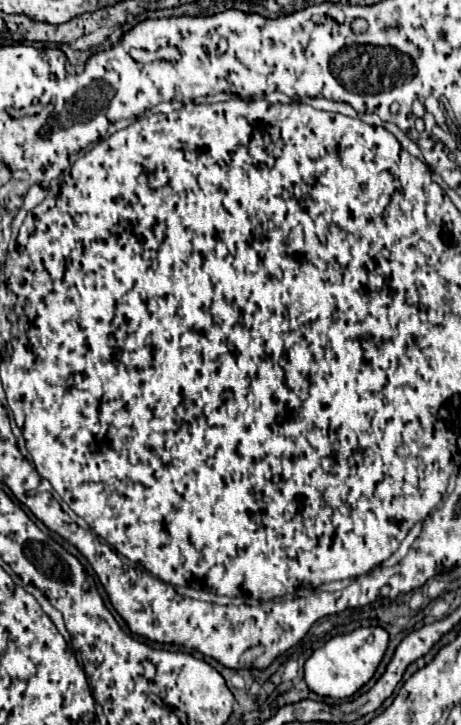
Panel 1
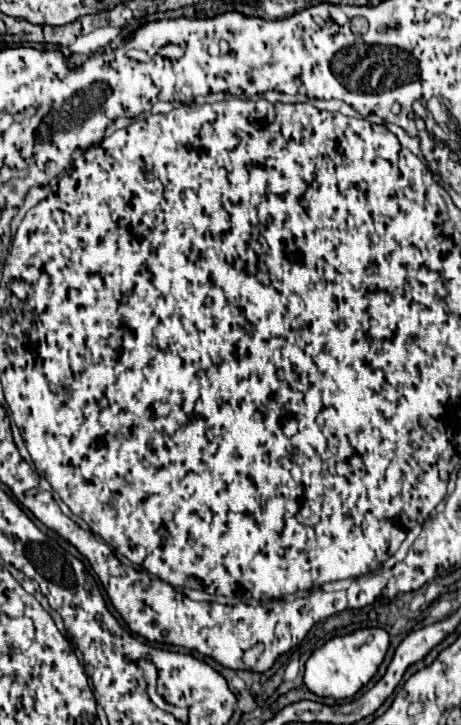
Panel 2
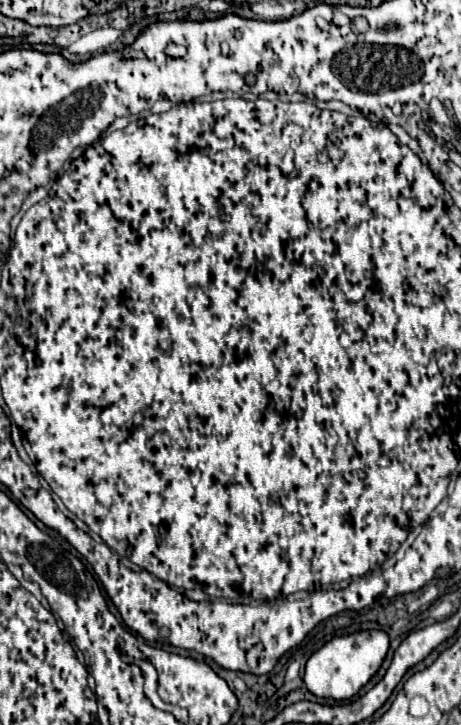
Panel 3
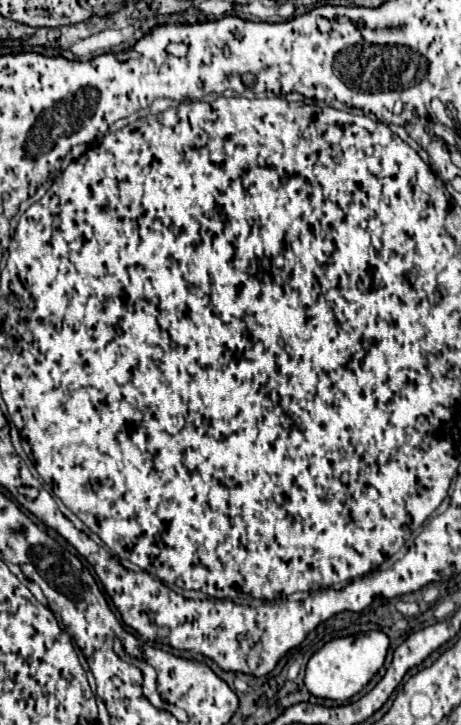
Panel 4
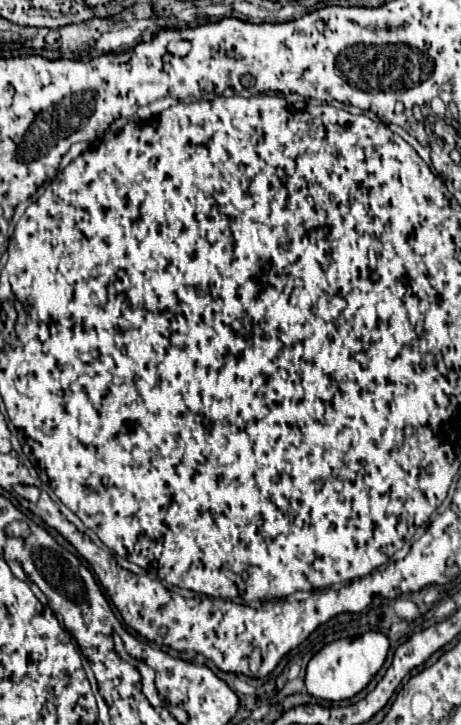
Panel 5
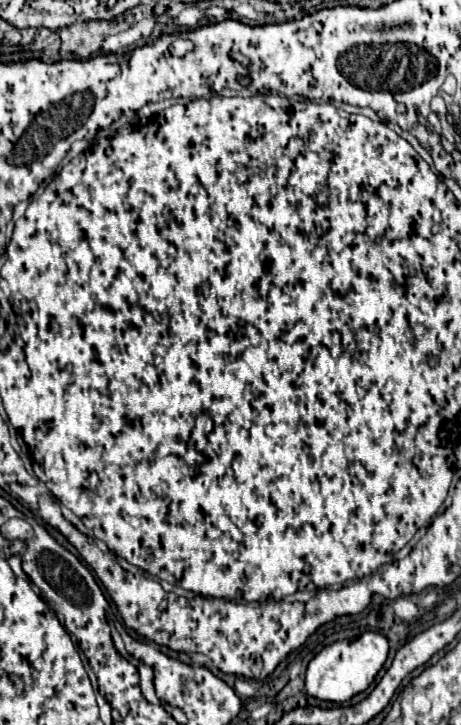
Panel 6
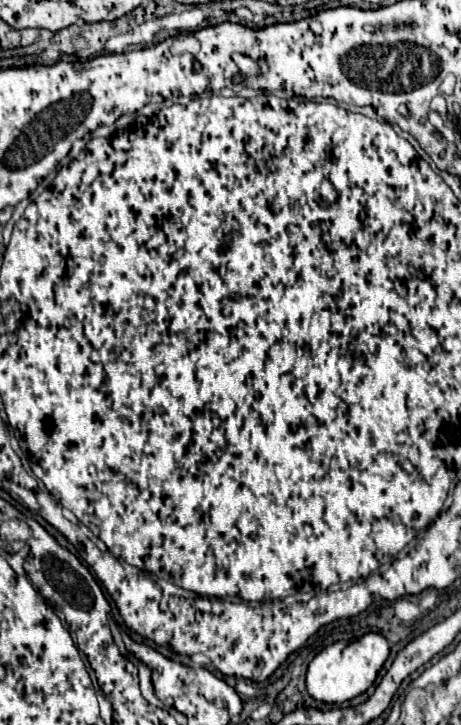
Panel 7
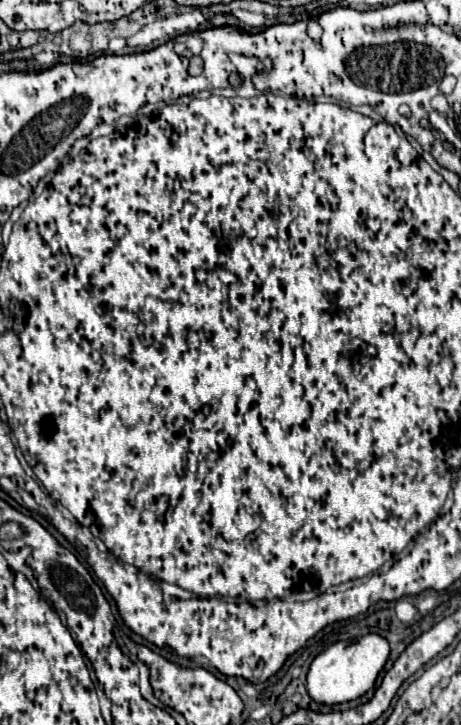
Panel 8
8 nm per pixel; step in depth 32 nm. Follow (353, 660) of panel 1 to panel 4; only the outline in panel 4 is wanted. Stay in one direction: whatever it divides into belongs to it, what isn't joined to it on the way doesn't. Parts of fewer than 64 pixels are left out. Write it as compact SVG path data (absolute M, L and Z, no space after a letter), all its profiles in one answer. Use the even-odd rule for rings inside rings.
M380 630L354 634L346 638L334 638L308 660L304 684L316 698L330 698L344 702L354 694L358 694L372 680L372 676L384 664L386 652L388 652L388 636Z

